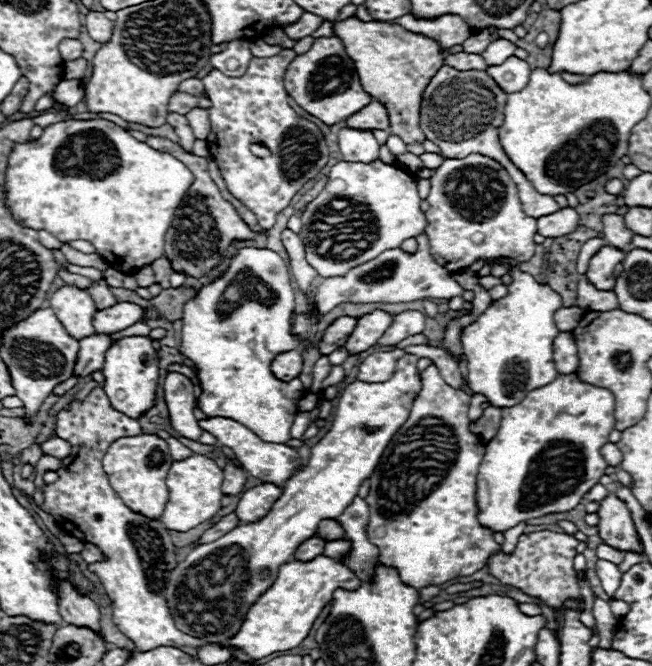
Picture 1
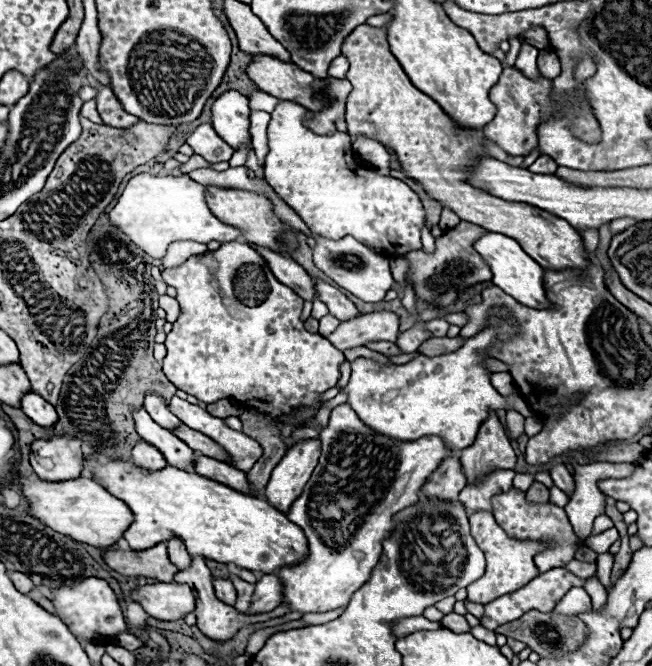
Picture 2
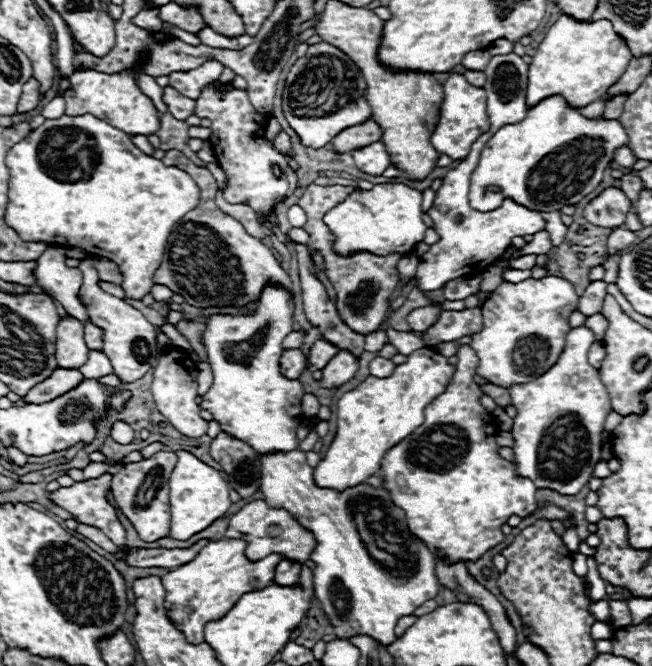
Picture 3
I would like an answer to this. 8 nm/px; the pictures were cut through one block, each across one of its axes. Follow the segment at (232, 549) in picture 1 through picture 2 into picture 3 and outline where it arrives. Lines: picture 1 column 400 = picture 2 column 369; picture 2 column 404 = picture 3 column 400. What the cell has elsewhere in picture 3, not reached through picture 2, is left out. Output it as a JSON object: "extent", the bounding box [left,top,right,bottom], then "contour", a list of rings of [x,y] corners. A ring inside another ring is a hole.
{"extent":[314,348,454,490],"contour":[[[422,348],[412,352],[404,364],[398,364],[392,376],[368,376],[358,388],[346,392],[338,400],[336,436],[324,460],[314,470],[316,484],[346,490],[376,474],[386,450],[410,436],[424,422],[424,408],[448,388],[452,374],[454,366],[448,364],[448,358],[430,348]]]}

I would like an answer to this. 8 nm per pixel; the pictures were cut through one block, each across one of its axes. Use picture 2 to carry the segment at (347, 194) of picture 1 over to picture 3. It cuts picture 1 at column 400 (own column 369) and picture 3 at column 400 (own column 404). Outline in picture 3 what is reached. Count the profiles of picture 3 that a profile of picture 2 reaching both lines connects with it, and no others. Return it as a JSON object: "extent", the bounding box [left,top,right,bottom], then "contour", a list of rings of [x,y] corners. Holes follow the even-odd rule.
{"extent":[324,184,428,254],"contour":[[[376,184],[372,190],[362,190],[360,194],[356,192],[352,194],[352,198],[332,208],[332,212],[326,214],[324,222],[336,234],[334,250],[338,254],[352,254],[356,250],[368,250],[372,254],[392,254],[392,252],[408,254],[414,250],[418,242],[424,240],[424,234],[428,230],[422,220],[422,194],[404,184]]]}

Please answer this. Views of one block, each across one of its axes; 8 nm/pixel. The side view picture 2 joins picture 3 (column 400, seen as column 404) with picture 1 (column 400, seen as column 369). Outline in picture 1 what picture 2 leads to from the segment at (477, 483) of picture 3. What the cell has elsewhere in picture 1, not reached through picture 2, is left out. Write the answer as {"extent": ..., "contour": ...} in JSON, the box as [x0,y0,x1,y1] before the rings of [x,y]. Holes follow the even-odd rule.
{"extent":[364,364,500,590],"contour":[[[430,364],[422,372],[422,390],[412,404],[410,416],[386,446],[376,470],[370,476],[370,492],[364,498],[370,506],[366,534],[380,552],[380,564],[394,566],[400,580],[406,586],[416,586],[418,590],[426,586],[440,586],[458,576],[470,576],[486,566],[492,552],[500,550],[500,544],[494,542],[492,532],[478,524],[476,476],[484,456],[484,444],[468,430],[468,404],[470,396],[464,390],[448,386],[438,368]]]}

